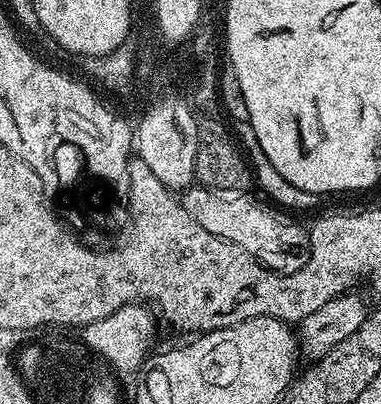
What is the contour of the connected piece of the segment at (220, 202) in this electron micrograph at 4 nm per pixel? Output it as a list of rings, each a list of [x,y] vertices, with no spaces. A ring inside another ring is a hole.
[[[191,187],[181,194],[182,206],[204,227],[204,231],[212,231],[220,239],[240,247],[250,257],[255,257],[265,269],[274,273],[295,273],[308,263],[310,258],[310,234],[307,226],[297,225],[289,212],[267,203],[257,201],[242,187],[221,189],[207,187],[198,189]],[[266,204],[266,205],[265,205]],[[290,216],[290,217],[289,217]]]

